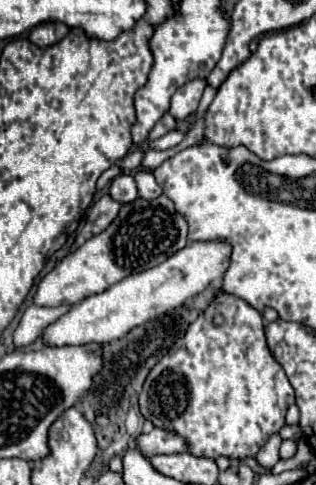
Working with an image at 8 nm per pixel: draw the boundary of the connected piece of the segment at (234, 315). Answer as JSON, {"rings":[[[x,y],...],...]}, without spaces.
{"rings":[[[218,293],[216,301],[190,325],[186,337],[178,341],[176,353],[168,353],[150,371],[140,393],[140,411],[154,427],[174,431],[184,437],[188,453],[194,457],[254,457],[258,449],[286,423],[286,411],[294,403],[294,389],[284,369],[274,361],[266,339],[262,315],[240,297]]]}

